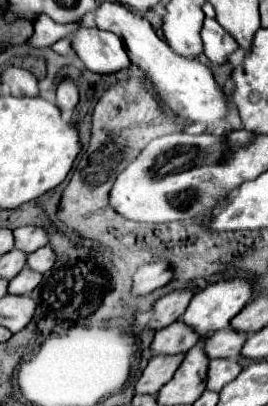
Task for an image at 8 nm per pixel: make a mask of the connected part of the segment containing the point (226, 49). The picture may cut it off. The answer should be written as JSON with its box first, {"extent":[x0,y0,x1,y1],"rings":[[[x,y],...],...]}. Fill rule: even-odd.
{"extent":[201,19,239,65],"rings":[[[205,19],[201,39],[205,57],[215,65],[227,63],[229,57],[239,49],[237,41],[215,19]]]}

